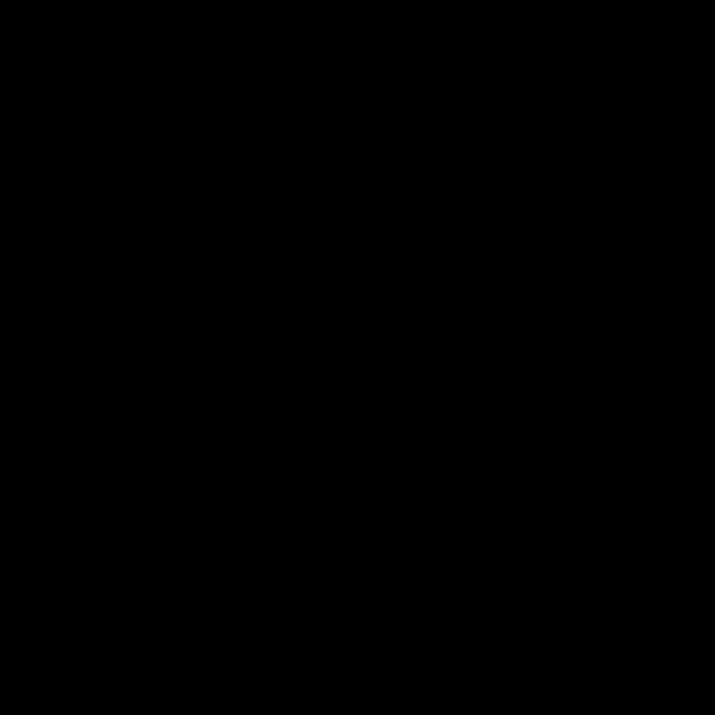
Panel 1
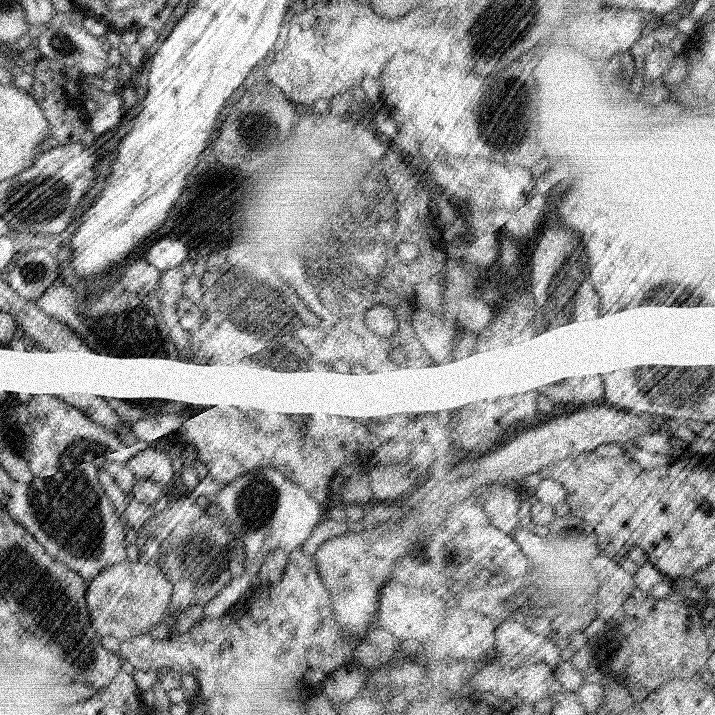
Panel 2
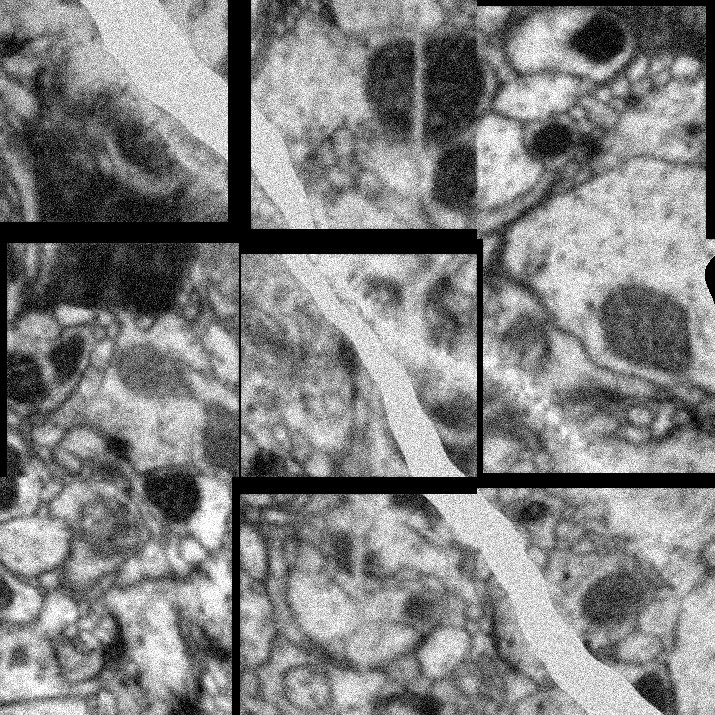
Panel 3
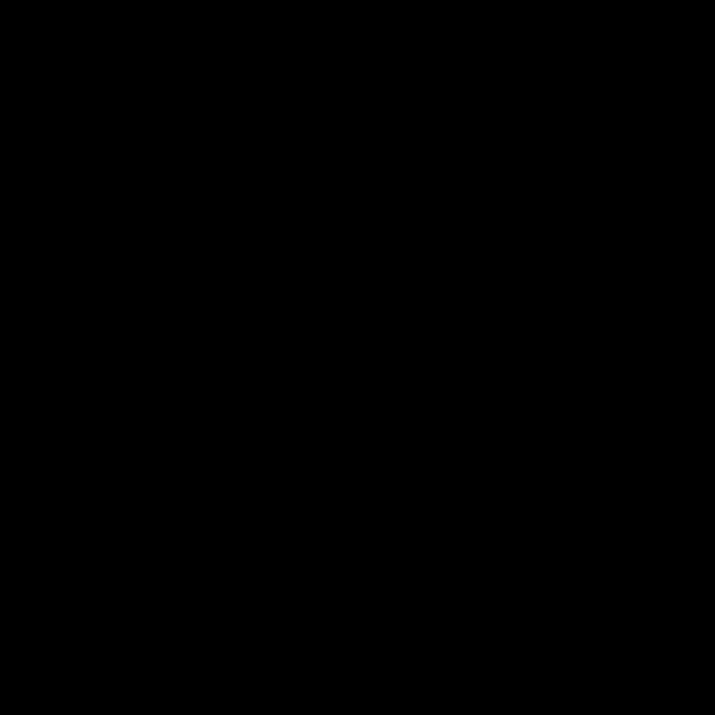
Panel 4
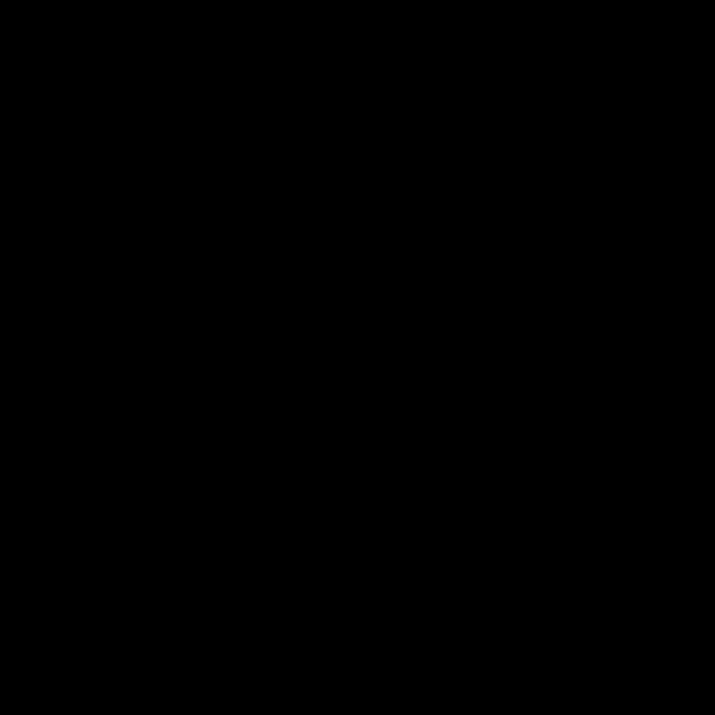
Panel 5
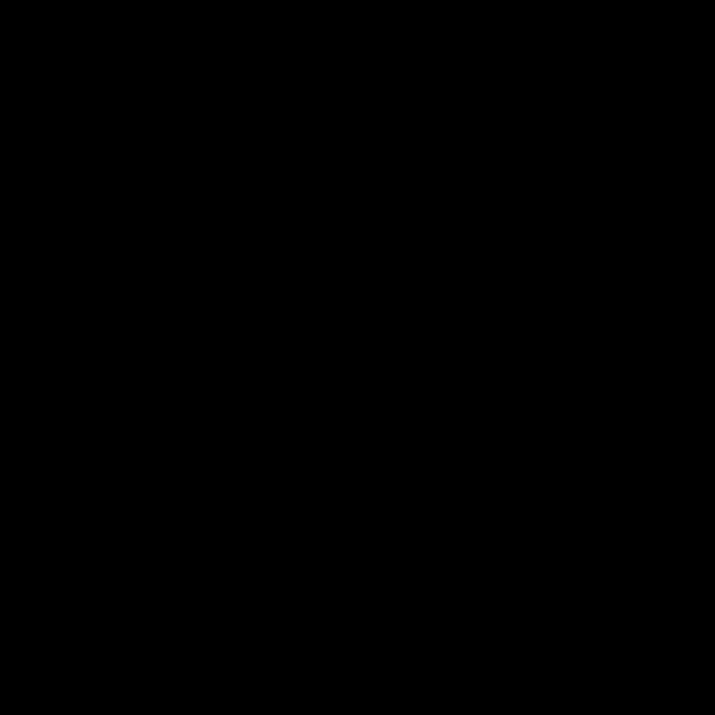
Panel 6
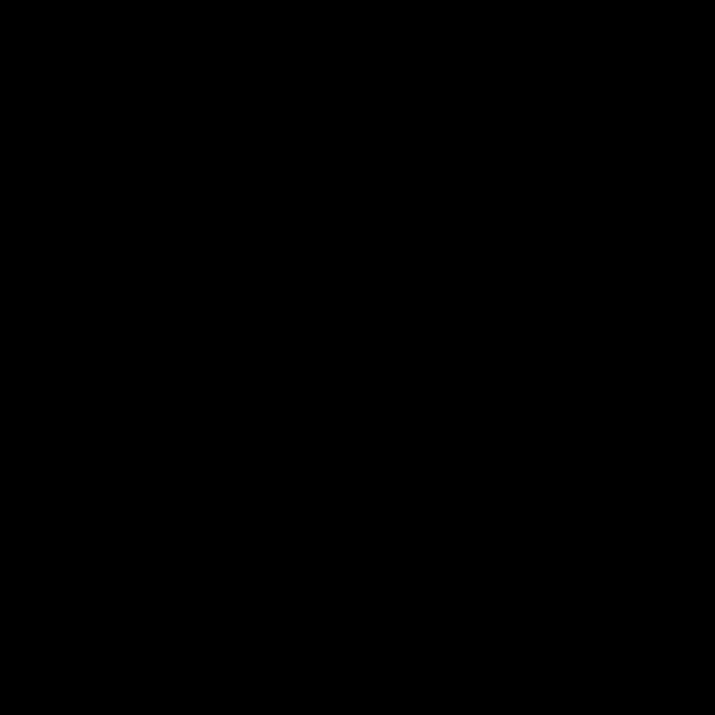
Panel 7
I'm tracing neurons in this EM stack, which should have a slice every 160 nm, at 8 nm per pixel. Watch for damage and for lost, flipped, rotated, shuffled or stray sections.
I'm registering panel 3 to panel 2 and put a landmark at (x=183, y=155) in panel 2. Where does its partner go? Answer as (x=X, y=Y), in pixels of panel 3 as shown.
(x=85, y=190)

